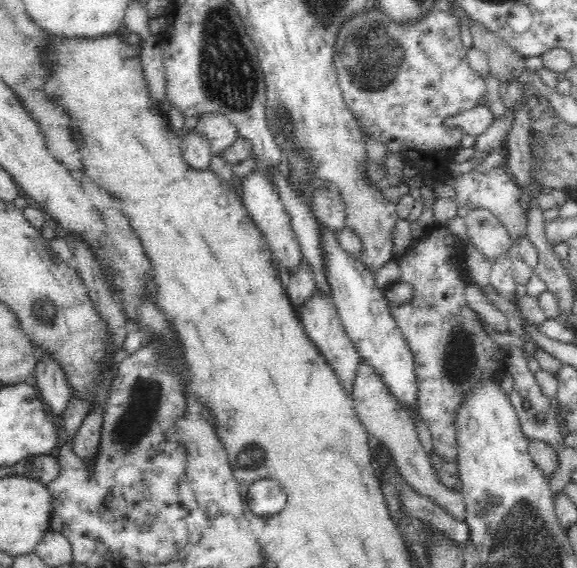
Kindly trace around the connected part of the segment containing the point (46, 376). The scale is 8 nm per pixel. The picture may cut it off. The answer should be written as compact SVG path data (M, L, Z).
M45 352L35 367L36 388L42 403L48 405L54 418L63 417L64 410L74 395L62 367Z

